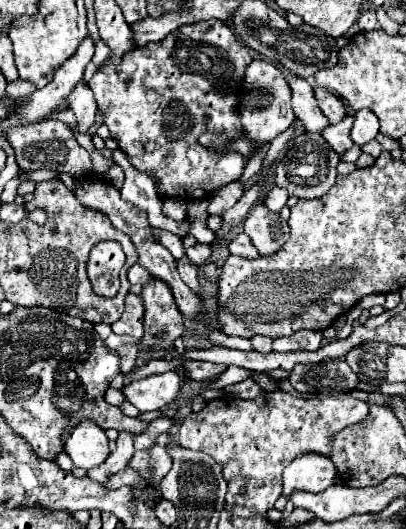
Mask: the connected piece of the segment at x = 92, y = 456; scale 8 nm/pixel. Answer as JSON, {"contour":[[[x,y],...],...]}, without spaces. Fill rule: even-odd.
{"contour":[[[80,421],[72,433],[62,437],[64,451],[70,455],[74,467],[92,469],[108,457],[108,437],[94,421]]]}

